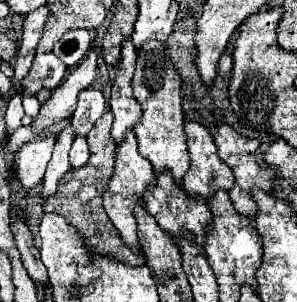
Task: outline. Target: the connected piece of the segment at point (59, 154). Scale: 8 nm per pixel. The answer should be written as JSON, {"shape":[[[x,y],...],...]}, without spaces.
{"shape":[[[69,121],[65,125],[65,129],[59,133],[55,149],[53,149],[53,157],[47,165],[47,173],[43,179],[43,199],[51,197],[57,191],[59,179],[69,171],[69,149],[71,149],[73,139],[75,139],[75,131],[73,131],[73,125]]]}

